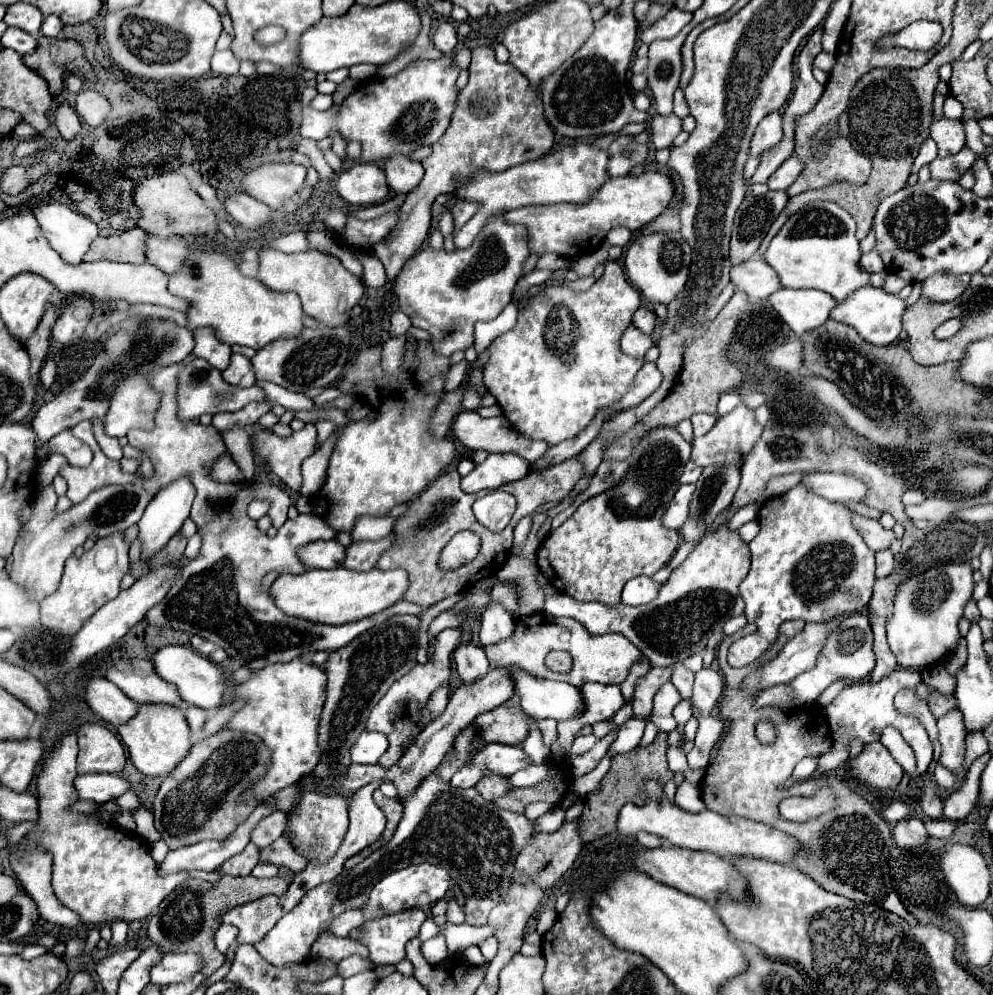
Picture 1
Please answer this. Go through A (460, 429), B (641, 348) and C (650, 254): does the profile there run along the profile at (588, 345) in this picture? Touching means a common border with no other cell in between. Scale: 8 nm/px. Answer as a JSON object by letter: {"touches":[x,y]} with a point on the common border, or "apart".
{"A":{"touches":[523,434]},"B":{"touches":[622,351]},"C":{"touches":[633,286]}}

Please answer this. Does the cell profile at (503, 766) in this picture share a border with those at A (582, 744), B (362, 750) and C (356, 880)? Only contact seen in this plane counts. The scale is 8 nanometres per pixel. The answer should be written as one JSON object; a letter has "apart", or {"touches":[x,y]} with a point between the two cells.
{"A":"apart","B":"apart","C":{"touches":[459,788]}}

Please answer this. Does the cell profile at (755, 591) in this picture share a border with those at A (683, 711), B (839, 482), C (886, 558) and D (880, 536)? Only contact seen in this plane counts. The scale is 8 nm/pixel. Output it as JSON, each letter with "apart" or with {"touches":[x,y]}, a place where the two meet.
{"A":"apart","B":{"touches":[820,495]},"C":{"touches":[875,565]},"D":{"touches":[861,534]}}

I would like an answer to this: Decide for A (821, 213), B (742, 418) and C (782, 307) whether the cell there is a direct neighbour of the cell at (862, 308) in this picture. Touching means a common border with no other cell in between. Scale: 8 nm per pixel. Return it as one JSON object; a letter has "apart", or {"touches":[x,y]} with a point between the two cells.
{"A":{"touches":[853,291]},"B":"apart","C":{"touches":[833,310]}}

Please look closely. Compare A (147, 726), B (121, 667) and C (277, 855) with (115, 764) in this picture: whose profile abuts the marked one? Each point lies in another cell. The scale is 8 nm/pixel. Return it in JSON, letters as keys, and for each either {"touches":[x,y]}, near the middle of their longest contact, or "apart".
{"A":{"touches":[123,744]},"B":"apart","C":"apart"}

